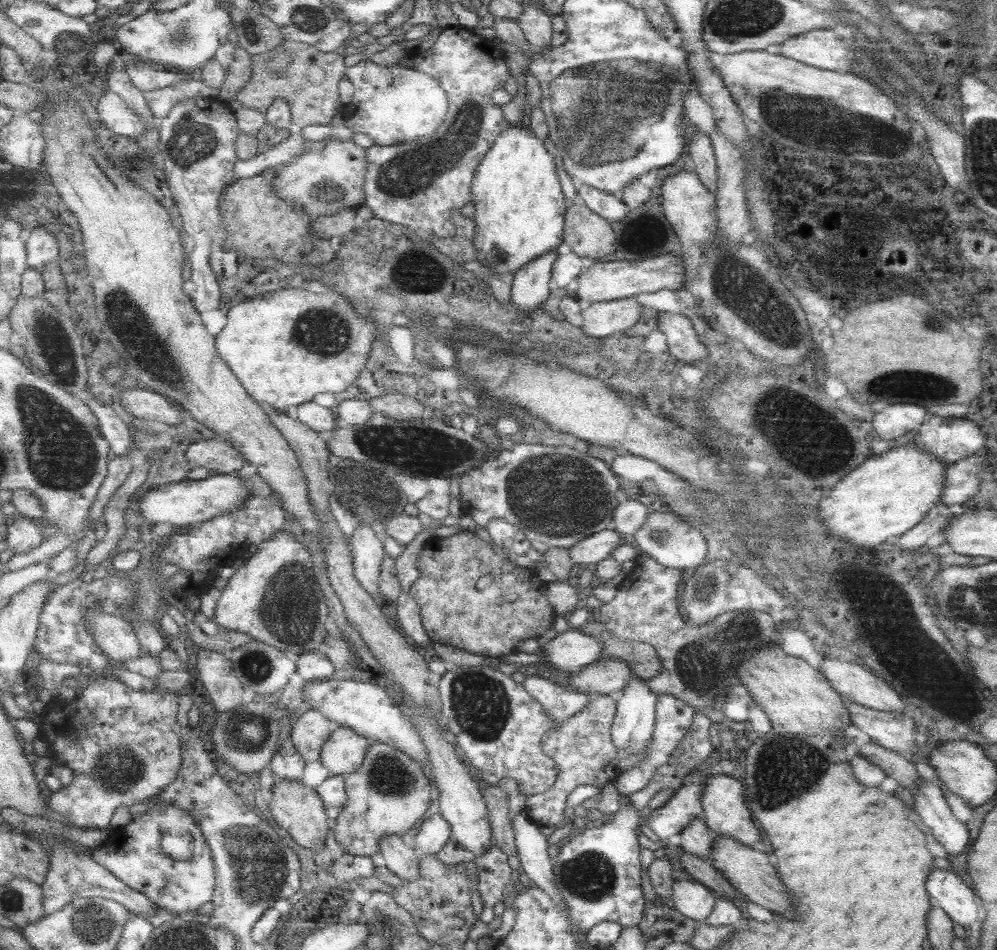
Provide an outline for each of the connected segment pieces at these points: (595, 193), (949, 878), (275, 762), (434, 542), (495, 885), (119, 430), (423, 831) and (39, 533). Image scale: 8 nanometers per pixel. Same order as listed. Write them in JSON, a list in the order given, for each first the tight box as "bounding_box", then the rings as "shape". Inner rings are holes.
[{"bounding_box":[577,186,629,222],"shape":[[[581,186],[577,188],[577,194],[589,206],[593,212],[601,214],[609,222],[619,222],[629,214],[629,206],[625,204],[623,198],[617,198],[613,194],[605,194],[601,190],[595,190],[595,186]]]},{"bounding_box":[925,870,981,930],"shape":[[[933,870],[925,880],[925,892],[931,906],[943,910],[963,930],[969,930],[969,924],[981,920],[981,908],[971,886],[953,872]]]},{"bounding_box":[269,738,307,782],"shape":[[[289,738],[283,742],[283,746],[279,748],[279,752],[275,754],[275,758],[269,764],[269,770],[273,772],[275,780],[293,780],[293,782],[301,782],[305,776],[305,766],[307,760],[303,758],[303,754],[297,750],[295,742]]]},{"bounding_box":[409,534,555,658],"shape":[[[455,534],[451,538],[431,538],[423,554],[419,556],[419,570],[421,578],[413,584],[413,590],[409,592],[413,598],[417,598],[417,604],[421,606],[421,616],[427,632],[435,642],[455,646],[461,650],[467,650],[471,654],[491,656],[491,658],[503,658],[509,654],[515,654],[519,650],[519,644],[527,640],[537,640],[547,632],[547,628],[555,622],[555,608],[551,606],[551,600],[547,596],[551,582],[543,582],[537,576],[537,570],[533,568],[519,568],[513,564],[513,560],[505,560],[497,556],[491,548],[491,544],[479,540],[475,534]],[[481,576],[493,576],[499,586],[501,594],[497,602],[485,600],[483,592],[477,590],[477,582]]]},{"bounding_box":[475,838,517,924],"shape":[[[495,838],[491,842],[491,850],[475,858],[475,868],[479,874],[479,894],[485,904],[481,922],[491,924],[495,920],[495,906],[503,902],[505,896],[503,890],[507,888],[507,884],[511,884],[517,878],[517,874],[509,866],[509,854],[505,854],[495,844]]]},{"bounding_box":[87,394,133,456],"shape":[[[89,394],[87,404],[91,412],[99,416],[99,426],[103,430],[103,438],[107,438],[107,442],[111,444],[111,454],[115,456],[129,454],[133,448],[133,434],[129,432],[129,426],[125,424],[125,420],[119,418],[113,408],[107,408],[97,398],[93,398],[93,394]]]},{"bounding_box":[415,812,453,856],"shape":[[[441,812],[431,816],[429,820],[425,820],[423,826],[419,828],[419,834],[415,836],[417,848],[421,852],[425,852],[427,856],[429,854],[439,854],[451,838],[453,838],[453,828]]]},{"bounding_box":[7,516,45,558],"shape":[[[23,516],[15,518],[13,522],[9,522],[7,546],[9,546],[9,550],[13,552],[13,554],[11,554],[11,558],[13,558],[15,554],[27,554],[27,552],[31,552],[31,550],[39,548],[43,542],[45,542],[45,538],[43,538],[43,524],[41,524],[41,522],[31,520],[31,518],[23,518]]]}]

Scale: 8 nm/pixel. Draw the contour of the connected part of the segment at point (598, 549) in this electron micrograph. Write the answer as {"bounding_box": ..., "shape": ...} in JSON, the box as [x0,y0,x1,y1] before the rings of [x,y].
{"bounding_box":[571,530,621,568],"shape":[[[601,530],[599,534],[591,534],[591,538],[579,542],[579,546],[573,546],[571,558],[575,564],[585,568],[587,564],[599,564],[611,558],[617,548],[621,548],[621,536],[615,530]]]}

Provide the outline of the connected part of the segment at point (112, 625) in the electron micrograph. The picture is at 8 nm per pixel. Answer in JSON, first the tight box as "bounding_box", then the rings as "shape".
{"bounding_box":[87,610,143,666],"shape":[[[91,610],[91,614],[87,614],[87,624],[89,632],[95,636],[95,642],[115,662],[115,666],[121,666],[125,660],[143,656],[139,636],[129,620],[123,620],[115,614]]]}

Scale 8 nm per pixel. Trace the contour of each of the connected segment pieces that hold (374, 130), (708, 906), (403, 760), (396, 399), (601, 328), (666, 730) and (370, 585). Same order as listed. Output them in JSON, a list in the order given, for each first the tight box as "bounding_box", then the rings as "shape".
[{"bounding_box":[343,60,451,146],"shape":[[[365,60],[347,70],[347,80],[355,84],[355,98],[351,104],[343,106],[343,118],[355,134],[369,134],[377,146],[417,142],[423,136],[435,134],[437,128],[447,122],[451,100],[435,76],[399,64],[381,66]]]},{"bounding_box":[671,880,719,922],"shape":[[[683,880],[675,882],[673,886],[671,906],[687,918],[705,922],[713,914],[715,906],[719,906],[719,896],[715,896],[715,892],[711,892],[709,886]]]},{"bounding_box":[335,742,433,856],"shape":[[[377,742],[367,752],[367,758],[359,772],[345,776],[349,802],[343,814],[337,818],[335,842],[345,854],[373,856],[381,852],[381,842],[391,836],[403,836],[413,828],[429,810],[433,802],[433,788],[429,770],[423,768],[409,754],[401,752],[391,744]]]},{"bounding_box":[371,394,425,420],"shape":[[[385,394],[371,400],[371,408],[375,414],[389,416],[391,420],[411,420],[411,418],[423,418],[425,406],[405,394]]]},{"bounding_box":[583,298,641,338],"shape":[[[625,298],[615,302],[599,302],[583,308],[583,330],[593,338],[605,338],[615,332],[631,330],[639,324],[641,318],[641,302],[637,298]]]},{"bounding_box":[615,694,695,798],"shape":[[[663,694],[659,698],[659,706],[657,706],[657,726],[655,726],[655,734],[653,734],[653,742],[649,746],[649,754],[647,754],[647,760],[637,764],[635,768],[627,770],[625,774],[621,774],[615,782],[617,790],[621,796],[629,796],[633,798],[637,792],[645,790],[647,784],[651,784],[651,778],[655,776],[655,772],[659,770],[659,766],[665,766],[671,762],[671,754],[677,750],[677,746],[683,742],[683,738],[691,732],[691,726],[695,722],[695,706],[691,706],[689,702],[685,700],[679,700],[675,696],[669,696],[669,694]]]},{"bounding_box":[351,524,385,594],"shape":[[[361,524],[351,538],[351,558],[355,562],[355,576],[369,594],[381,594],[379,576],[385,556],[385,540],[369,524]]]}]

